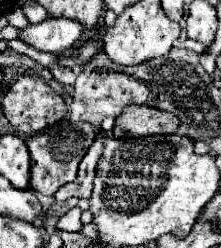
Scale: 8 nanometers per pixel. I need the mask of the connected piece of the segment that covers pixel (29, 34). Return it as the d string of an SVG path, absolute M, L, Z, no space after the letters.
M48 18L42 24L28 24L18 32L18 38L40 52L60 54L76 44L84 34L82 24L68 18Z

